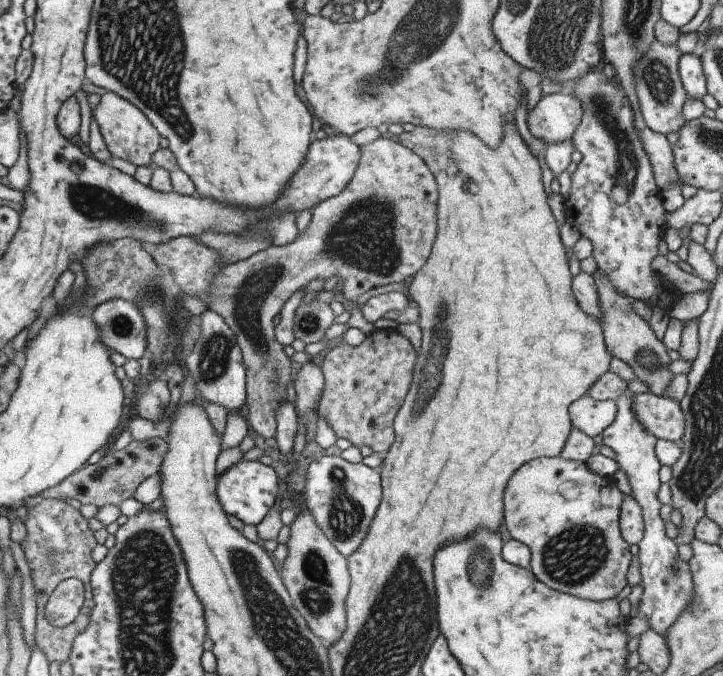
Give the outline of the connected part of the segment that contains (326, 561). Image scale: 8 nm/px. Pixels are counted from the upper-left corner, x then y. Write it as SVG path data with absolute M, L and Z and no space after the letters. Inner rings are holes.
M303 491L298 494L298 508L295 519L289 525L286 541L287 555L278 565L282 585L287 589L289 598L297 612L307 623L309 630L328 649L345 628L344 598L350 585L346 558L335 550L334 544L317 526L312 514L306 507Z

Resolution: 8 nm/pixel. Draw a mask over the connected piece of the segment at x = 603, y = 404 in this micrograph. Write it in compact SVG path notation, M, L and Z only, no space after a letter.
M585 394L573 401L568 408L570 425L588 437L593 438L610 425L615 418L616 404L614 401L593 400Z

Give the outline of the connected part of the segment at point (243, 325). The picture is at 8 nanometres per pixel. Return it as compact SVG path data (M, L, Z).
M386 136L385 138L378 137L372 142L368 142L360 147L360 153L357 166L355 167L351 180L341 189L339 194L329 197L320 203L317 203L311 210L311 219L307 229L304 232L298 232L297 238L292 243L286 245L269 245L266 249L257 251L255 254L248 256L246 259L235 261L223 267L215 277L212 278L212 286L210 287L210 299L208 300L209 310L217 313L224 320L224 323L229 326L235 335L235 340L239 345L242 361L245 367L245 390L246 401L244 402L244 413L249 430L254 430L254 433L262 438L274 438L276 435L276 422L274 417L275 409L279 403L285 401L285 387L292 383L290 372L290 360L283 353L282 346L276 341L276 334L274 333L274 326L271 325L273 316L280 312L283 303L299 288L311 282L314 278L324 278L329 276L336 276L338 278L333 295L339 297L344 304L350 304L355 301L355 298L361 296L363 292L371 290L376 286L385 286L385 284L393 284L393 282L405 282L410 279L422 266L425 264L427 257L430 255L430 250L433 241L436 239L436 232L438 229L438 222L436 217L436 204L438 197L437 184L434 181L431 171L427 165L408 148L401 146L394 137Z

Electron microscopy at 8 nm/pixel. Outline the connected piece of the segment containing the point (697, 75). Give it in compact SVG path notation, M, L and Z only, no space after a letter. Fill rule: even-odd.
M699 52L681 53L678 60L678 75L687 97L699 98L706 93Z

